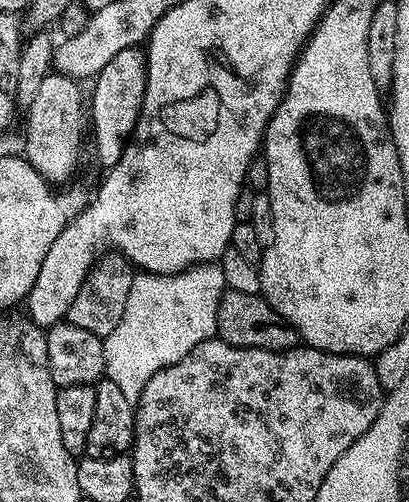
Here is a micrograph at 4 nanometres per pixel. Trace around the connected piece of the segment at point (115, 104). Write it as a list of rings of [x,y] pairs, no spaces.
[[[141,48],[125,49],[93,78],[94,90],[88,93],[88,121],[94,124],[94,149],[109,167],[120,159],[126,142],[134,136],[134,128],[144,103],[146,90],[146,55]]]

